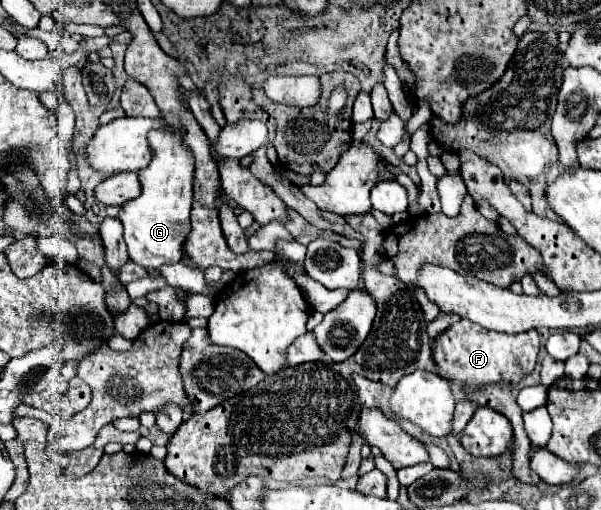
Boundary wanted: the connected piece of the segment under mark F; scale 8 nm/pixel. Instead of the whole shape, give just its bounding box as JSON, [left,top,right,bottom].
[433,318,539,396]

